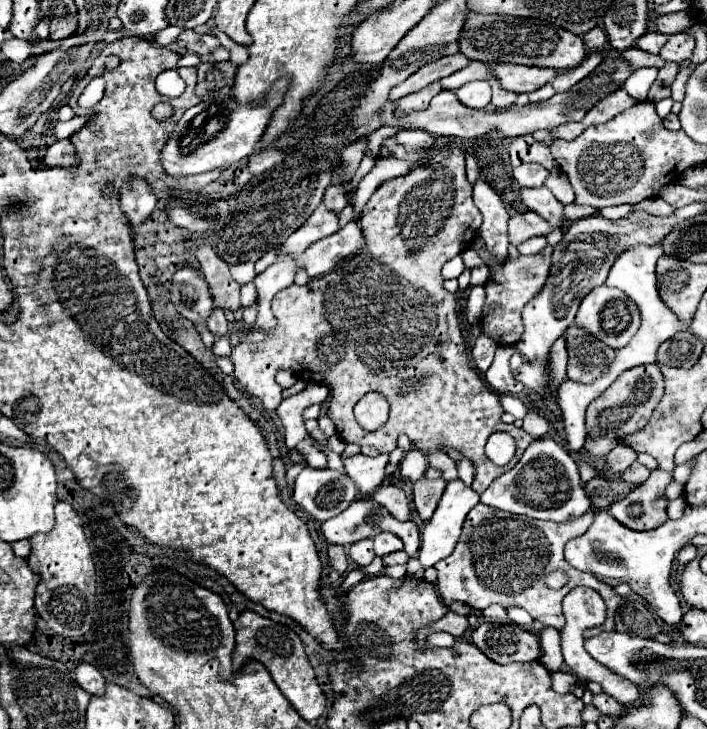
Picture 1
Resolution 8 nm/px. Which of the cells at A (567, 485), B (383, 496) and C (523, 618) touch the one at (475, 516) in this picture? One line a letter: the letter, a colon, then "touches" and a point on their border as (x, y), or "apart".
A: touches (543, 519)
B: apart
C: touches (523, 608)

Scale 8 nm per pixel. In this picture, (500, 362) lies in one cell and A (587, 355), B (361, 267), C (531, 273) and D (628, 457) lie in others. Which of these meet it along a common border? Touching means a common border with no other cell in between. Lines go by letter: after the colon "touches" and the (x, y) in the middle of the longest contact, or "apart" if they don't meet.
A: apart
B: touches (491, 388)
C: touches (508, 344)
D: apart

